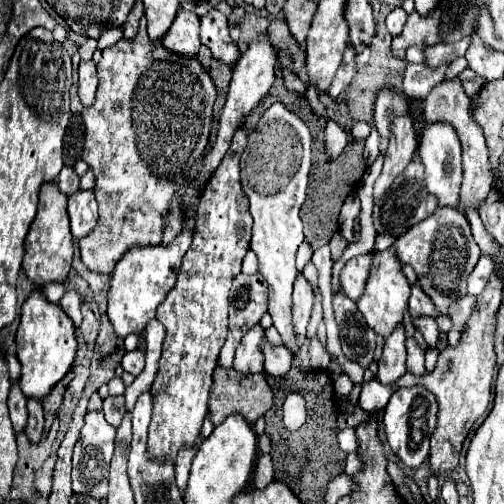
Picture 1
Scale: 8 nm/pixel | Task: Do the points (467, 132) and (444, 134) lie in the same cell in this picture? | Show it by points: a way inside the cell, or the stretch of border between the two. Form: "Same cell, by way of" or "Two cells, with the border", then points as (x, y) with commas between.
Two cells, with the border (427, 123), (447, 122), (454, 127), (460, 139), (463, 182), (461, 185), (460, 203), (457, 208)

